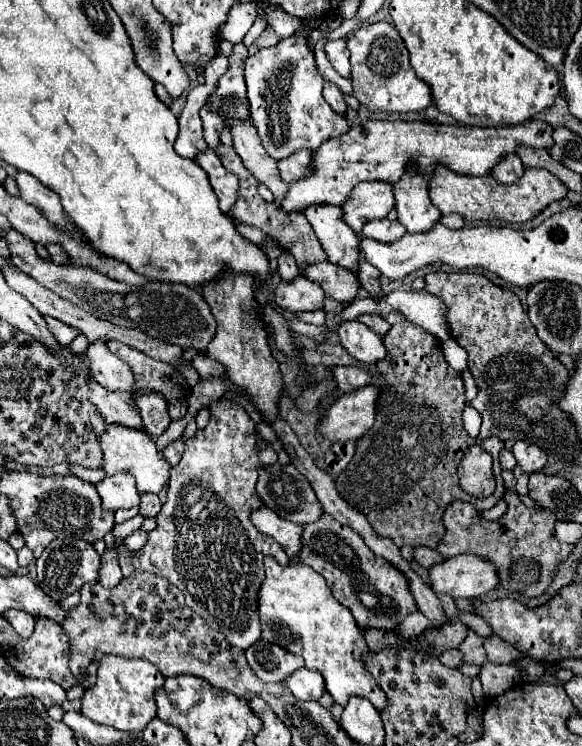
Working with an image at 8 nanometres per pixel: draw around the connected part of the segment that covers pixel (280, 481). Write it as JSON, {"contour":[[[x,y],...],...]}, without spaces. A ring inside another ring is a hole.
{"contour":[[[274,462],[270,466],[260,466],[258,468],[256,492],[258,492],[260,500],[284,520],[290,520],[290,522],[296,522],[296,524],[304,526],[304,524],[314,522],[322,516],[322,508],[320,508],[320,502],[316,500],[314,490],[310,488],[308,480],[292,464],[280,466],[278,462]]]}

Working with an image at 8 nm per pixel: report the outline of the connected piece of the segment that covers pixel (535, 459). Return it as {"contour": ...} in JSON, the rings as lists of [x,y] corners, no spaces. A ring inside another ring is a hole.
{"contour":[[[518,440],[518,442],[514,444],[512,454],[514,454],[518,466],[520,466],[526,474],[540,472],[542,466],[546,464],[544,452],[542,452],[536,444],[528,444],[528,442],[524,442],[524,440]]]}

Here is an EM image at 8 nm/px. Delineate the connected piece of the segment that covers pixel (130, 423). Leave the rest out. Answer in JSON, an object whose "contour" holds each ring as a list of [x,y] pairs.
{"contour":[[[92,380],[90,400],[96,404],[96,408],[100,410],[100,414],[104,416],[104,420],[108,424],[122,424],[122,426],[146,432],[142,418],[140,418],[140,412],[136,408],[136,400],[130,394],[108,392],[106,388],[100,388],[100,384],[96,384]]]}

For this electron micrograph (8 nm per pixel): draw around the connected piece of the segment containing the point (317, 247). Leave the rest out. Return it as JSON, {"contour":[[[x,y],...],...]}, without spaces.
{"contour":[[[220,146],[216,152],[224,164],[224,168],[232,174],[238,176],[240,180],[240,190],[238,190],[238,200],[230,210],[230,216],[240,222],[240,224],[248,224],[248,226],[256,226],[260,228],[264,234],[268,234],[272,240],[276,240],[284,250],[288,250],[290,254],[294,254],[298,266],[300,266],[300,274],[304,272],[304,268],[308,268],[310,264],[316,264],[320,260],[326,260],[326,254],[322,252],[322,244],[318,242],[312,226],[308,224],[308,220],[300,214],[300,212],[284,212],[278,204],[272,204],[270,208],[264,208],[264,200],[260,198],[260,194],[256,192],[256,178],[244,168],[240,156],[236,156],[234,148],[228,146]]]}

